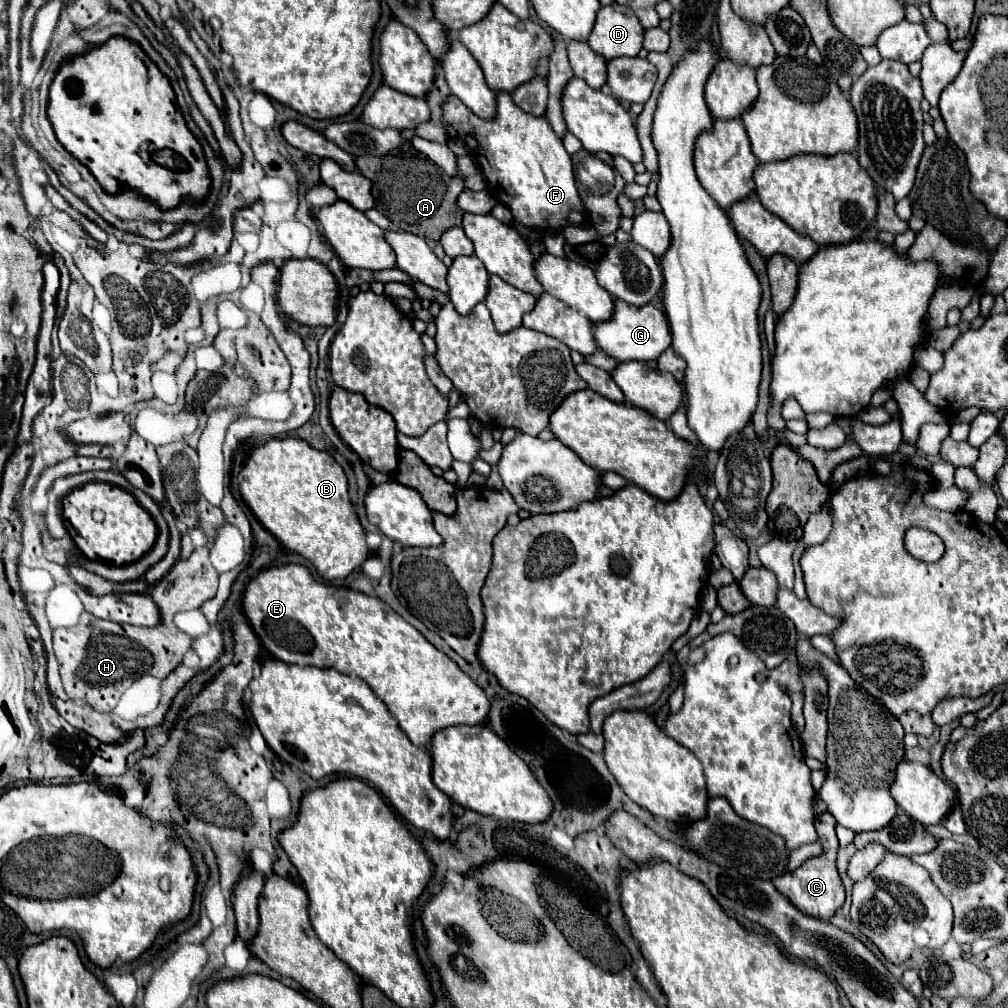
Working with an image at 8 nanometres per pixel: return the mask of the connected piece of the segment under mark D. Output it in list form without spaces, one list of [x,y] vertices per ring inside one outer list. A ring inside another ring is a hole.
[[[615,3],[599,9],[587,43],[605,61],[635,57],[643,47],[643,29],[629,7]]]

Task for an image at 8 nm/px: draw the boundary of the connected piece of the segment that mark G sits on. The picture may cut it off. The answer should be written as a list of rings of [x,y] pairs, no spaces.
[[[613,299],[613,317],[609,321],[595,323],[593,335],[597,349],[617,361],[655,361],[671,345],[669,323],[659,303],[647,303],[637,307],[621,299]]]

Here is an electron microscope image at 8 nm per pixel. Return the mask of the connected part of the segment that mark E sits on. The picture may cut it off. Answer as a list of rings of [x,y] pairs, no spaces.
[[[283,565],[261,569],[261,573],[247,583],[243,593],[243,611],[263,649],[267,649],[275,659],[295,665],[333,667],[367,681],[397,719],[401,731],[415,745],[427,747],[437,729],[449,725],[477,725],[487,717],[489,699],[485,691],[379,597],[321,583],[301,565]]]

